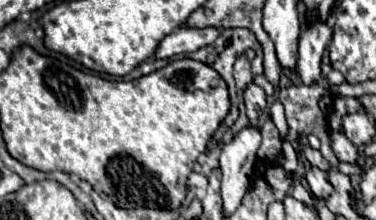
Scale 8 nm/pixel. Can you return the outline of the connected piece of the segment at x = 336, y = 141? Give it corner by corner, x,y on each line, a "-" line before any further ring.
333,131
331,133
331,145
333,145
333,151
337,155
339,161
345,161
345,163
355,163
359,159
359,149
339,131

